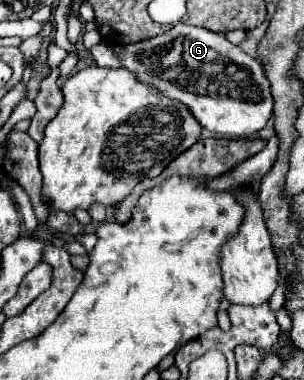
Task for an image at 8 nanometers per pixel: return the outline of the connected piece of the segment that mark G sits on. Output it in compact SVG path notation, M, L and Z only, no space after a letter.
M179 22L161 36L135 44L115 44L111 50L141 84L149 84L163 96L185 104L201 128L229 138L249 138L271 116L273 98L261 64L239 46L229 44L223 34Z

